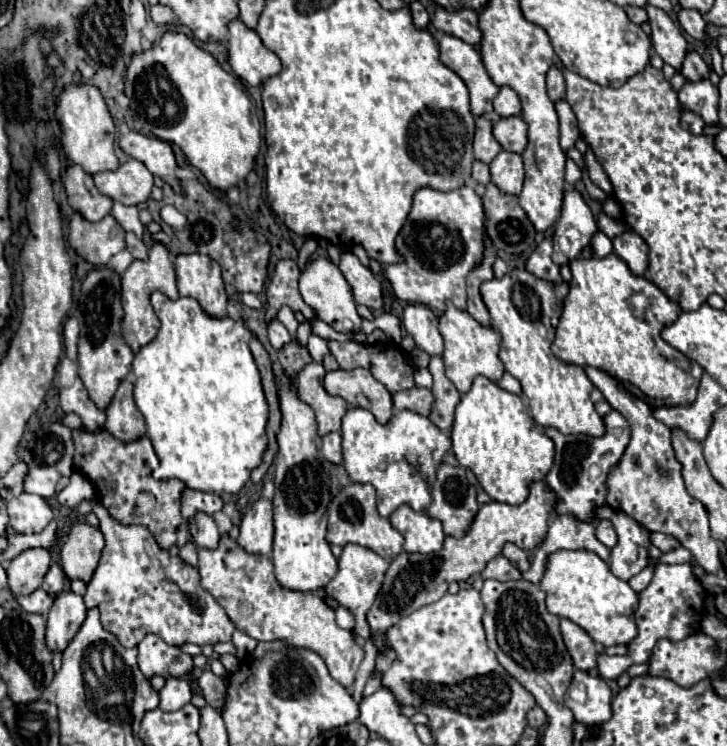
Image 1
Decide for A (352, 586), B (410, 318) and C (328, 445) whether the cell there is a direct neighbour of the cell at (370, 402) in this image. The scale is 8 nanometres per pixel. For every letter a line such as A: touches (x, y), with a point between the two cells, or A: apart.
A: apart
B: apart
C: apart

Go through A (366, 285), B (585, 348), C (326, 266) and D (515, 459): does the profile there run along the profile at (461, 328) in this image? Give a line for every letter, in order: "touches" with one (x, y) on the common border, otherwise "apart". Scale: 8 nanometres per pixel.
A: apart
B: apart
C: apart
D: touches (476, 377)

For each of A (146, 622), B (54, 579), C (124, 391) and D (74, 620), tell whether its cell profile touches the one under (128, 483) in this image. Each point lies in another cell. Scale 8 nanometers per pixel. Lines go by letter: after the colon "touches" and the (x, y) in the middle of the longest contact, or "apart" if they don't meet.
A: touches (131, 523)
B: apart
C: touches (121, 438)
D: apart

